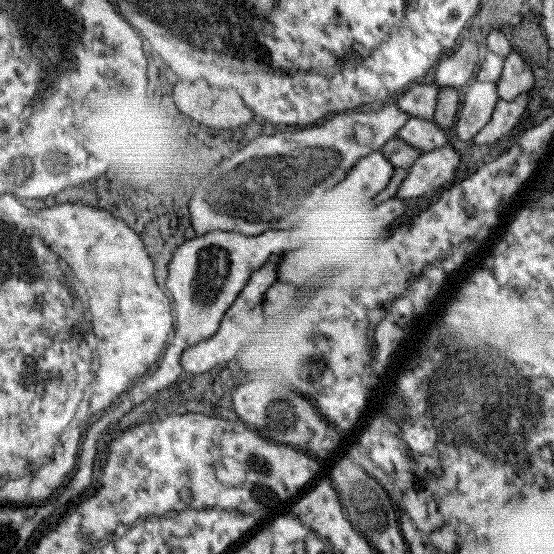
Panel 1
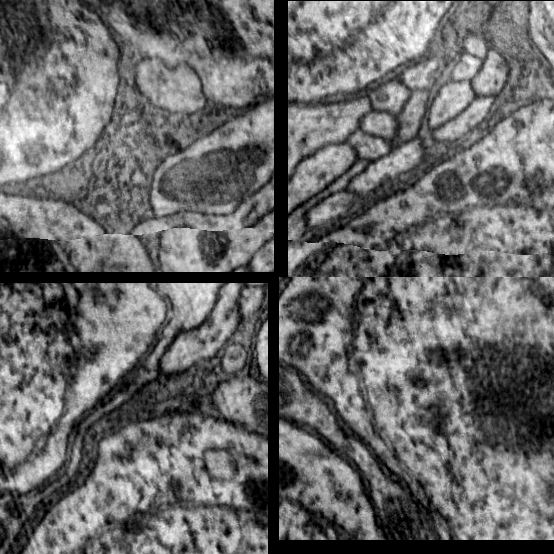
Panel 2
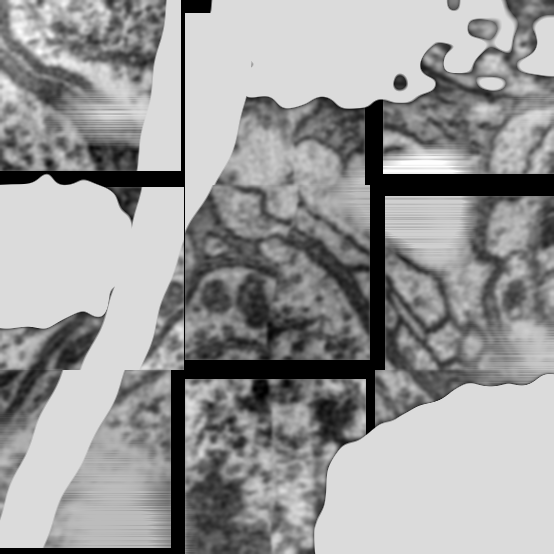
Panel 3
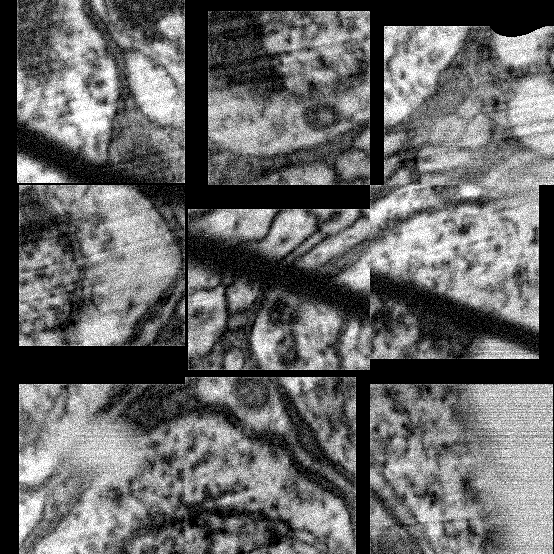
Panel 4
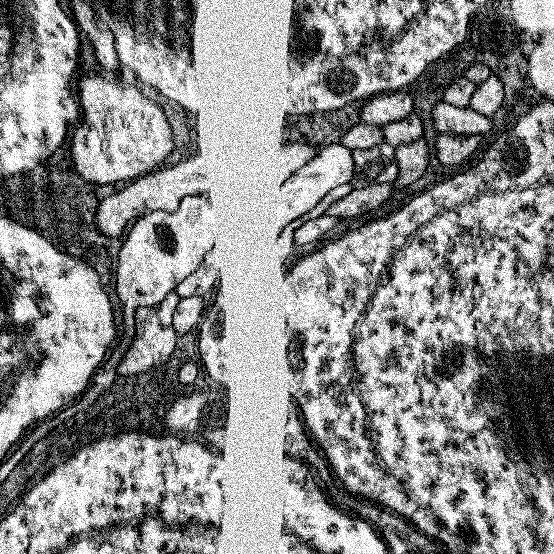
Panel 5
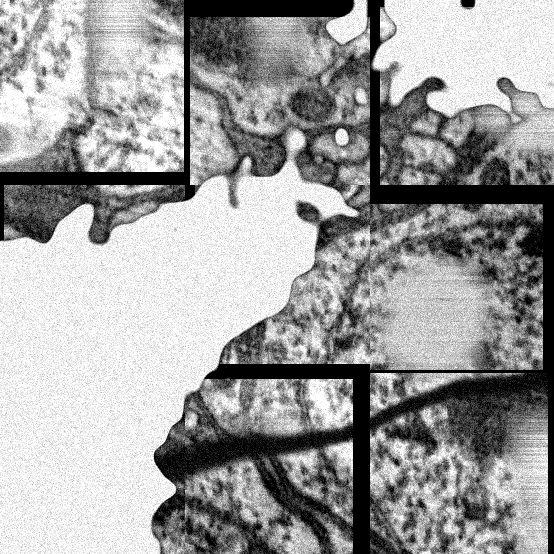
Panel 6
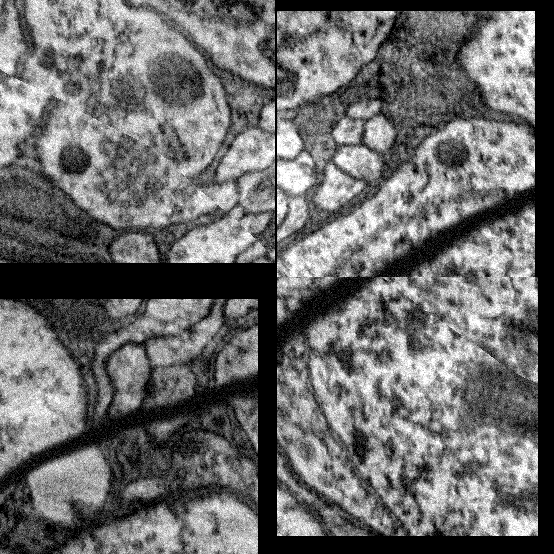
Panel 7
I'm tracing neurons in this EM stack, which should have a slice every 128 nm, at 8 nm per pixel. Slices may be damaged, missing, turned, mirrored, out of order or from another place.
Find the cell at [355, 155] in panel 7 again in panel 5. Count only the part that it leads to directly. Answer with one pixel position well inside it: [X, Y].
[447, 120]

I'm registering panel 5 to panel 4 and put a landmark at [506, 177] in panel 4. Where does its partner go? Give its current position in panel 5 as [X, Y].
[535, 134]

